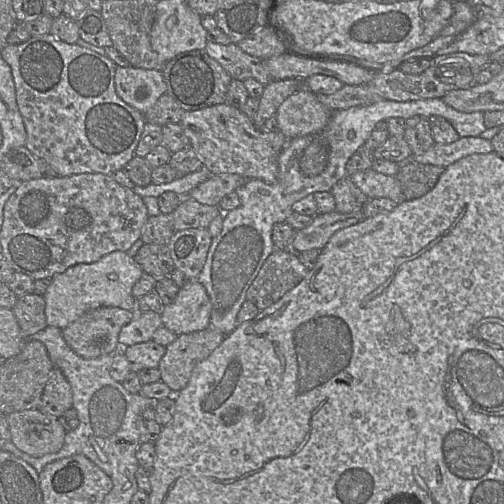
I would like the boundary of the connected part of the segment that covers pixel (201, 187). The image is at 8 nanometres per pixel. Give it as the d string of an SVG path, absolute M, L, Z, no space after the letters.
M238 174L212 175L189 192L189 197L209 206L218 206L227 194L243 186L248 180Z

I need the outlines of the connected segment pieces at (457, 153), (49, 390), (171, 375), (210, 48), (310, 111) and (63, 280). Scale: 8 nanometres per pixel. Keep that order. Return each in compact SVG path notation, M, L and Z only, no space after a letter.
M481 136L460 137L449 144L435 143L424 154L411 159L422 164L432 164L446 168L459 159L475 154L493 151L491 141Z
M53 367L42 394L40 410L59 418L73 408L73 393L63 373Z
M205 330L178 335L166 346L158 369L163 383L180 392L190 380L194 367L205 360L225 339L219 331Z
M207 42L204 51L234 80L244 81L253 78L264 86L272 81L264 61L242 51L237 43L223 45Z
M304 86L281 103L276 118L279 130L291 140L323 130L333 111L336 110L325 107L317 95Z
M113 251L94 263L80 263L51 278L43 297L48 326L65 328L84 313L99 307L119 307L136 310L137 300L132 294L134 284L143 274L134 257L125 251Z

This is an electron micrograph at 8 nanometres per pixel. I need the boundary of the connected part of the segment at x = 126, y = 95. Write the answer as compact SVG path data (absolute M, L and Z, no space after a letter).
M116 67L116 94L128 105L144 114L166 93L162 71Z

